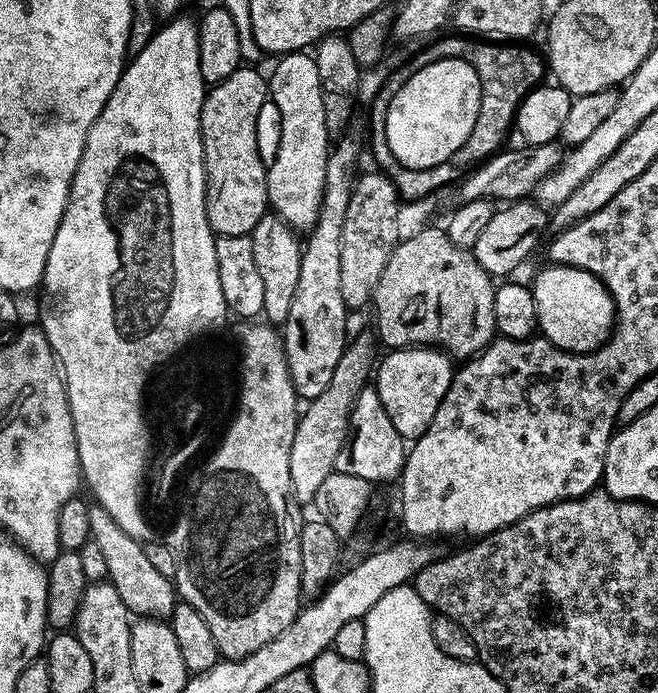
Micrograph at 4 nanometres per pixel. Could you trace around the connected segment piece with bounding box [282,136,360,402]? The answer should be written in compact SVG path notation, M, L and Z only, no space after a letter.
M352 136L342 137L337 144L335 141L334 147L329 151L326 162L326 186L318 222L303 241L302 271L298 273L298 286L294 290L294 303L290 305L290 314L282 325L282 347L288 363L288 373L297 397L304 402L318 398L318 394L322 394L322 390L330 386L330 378L334 378L334 366L338 366L338 358L342 358L350 340L350 335L348 336L350 309L342 302L340 263L342 263L342 226L346 222L346 206L350 206L350 194L354 183L352 171L356 168L356 159L359 156L360 144Z

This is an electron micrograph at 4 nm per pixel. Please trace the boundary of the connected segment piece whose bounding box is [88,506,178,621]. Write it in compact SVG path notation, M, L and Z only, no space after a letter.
M98 506L88 509L92 534L90 540L98 544L102 555L106 560L107 579L116 587L118 594L129 613L136 618L161 620L171 617L172 609L178 603L174 584L169 577L158 574L154 566L150 566L150 560L144 553L144 544L139 540L127 536L109 520L108 515Z

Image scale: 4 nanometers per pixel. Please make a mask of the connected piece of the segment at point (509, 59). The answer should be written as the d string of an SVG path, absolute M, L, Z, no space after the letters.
M476 38L464 39L464 60L470 62L474 66L474 70L480 79L482 86L482 102L478 110L478 122L474 122L474 130L470 134L470 138L466 138L462 149L462 156L468 160L476 160L475 162L483 162L493 154L501 151L504 139L508 136L508 131L511 133L514 128L516 112L520 108L524 97L541 83L540 80L546 76L546 64L536 52L531 52L530 49L524 48L528 46L517 46L512 42L481 42Z

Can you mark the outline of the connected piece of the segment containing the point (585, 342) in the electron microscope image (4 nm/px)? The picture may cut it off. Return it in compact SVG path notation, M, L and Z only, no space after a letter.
M549 263L547 267L530 284L534 294L536 322L543 339L564 352L594 352L607 344L614 332L612 323L618 320L616 303L607 286L593 272L581 268L554 263Z

